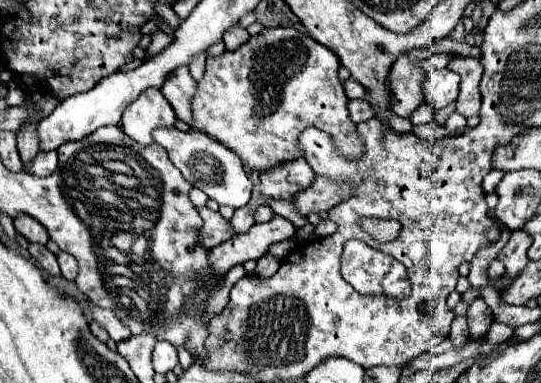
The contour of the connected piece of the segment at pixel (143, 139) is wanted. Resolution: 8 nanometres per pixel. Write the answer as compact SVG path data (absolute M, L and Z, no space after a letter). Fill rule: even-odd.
M144 90L138 100L134 100L122 116L122 130L136 142L148 146L154 142L152 132L156 128L174 128L176 114L170 102L160 90Z

